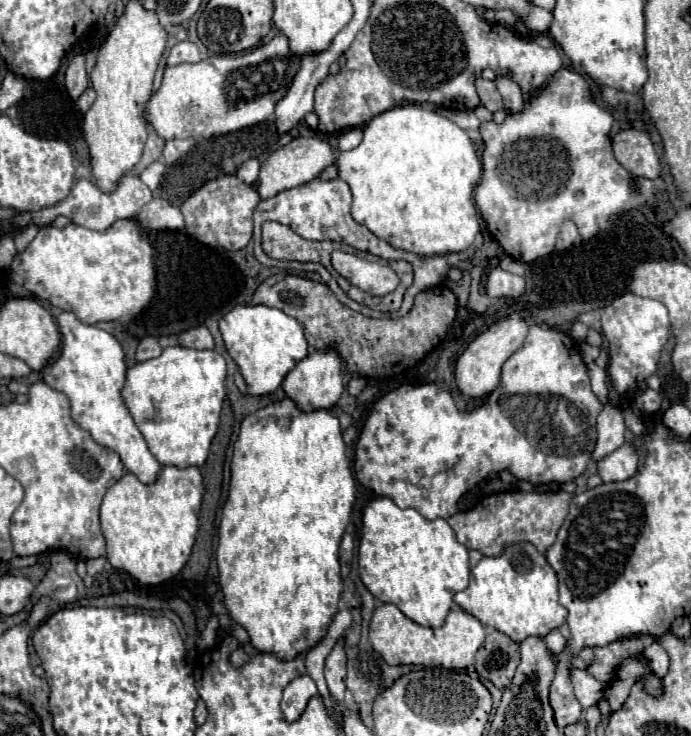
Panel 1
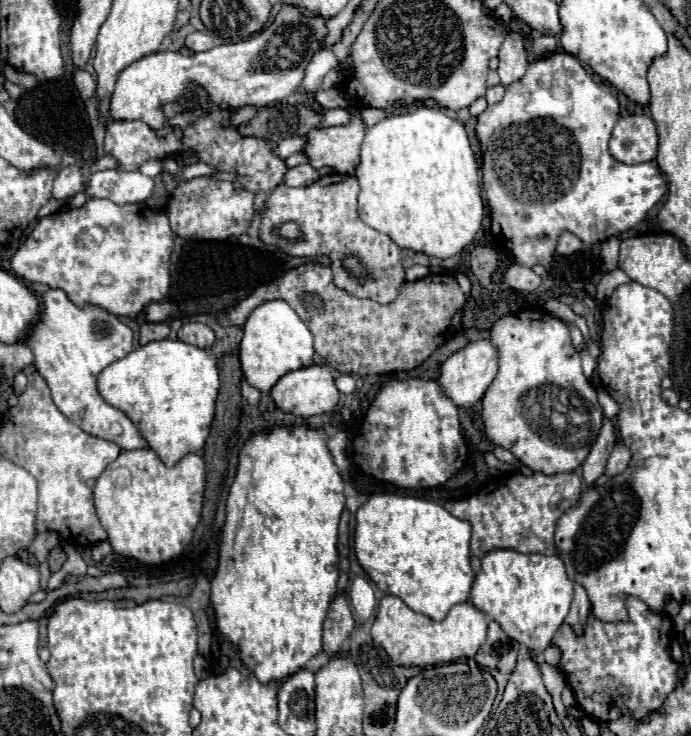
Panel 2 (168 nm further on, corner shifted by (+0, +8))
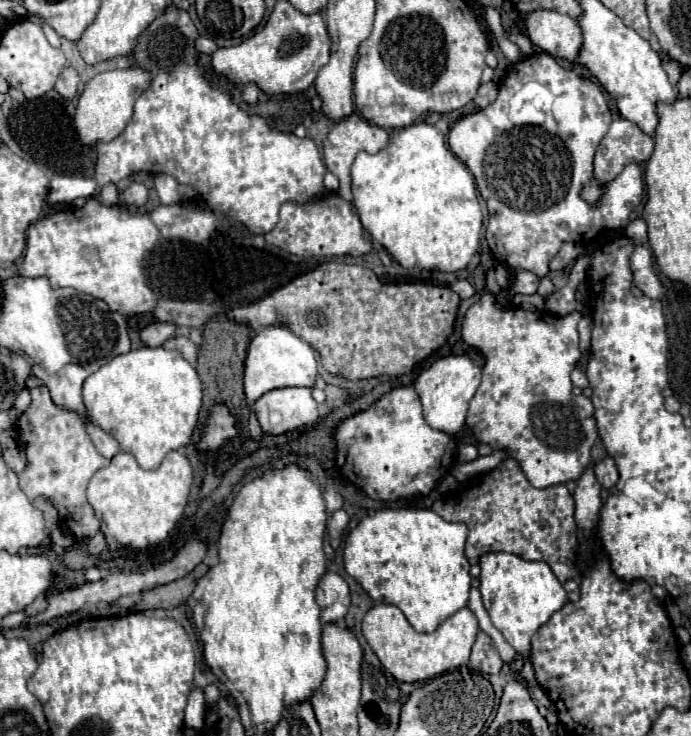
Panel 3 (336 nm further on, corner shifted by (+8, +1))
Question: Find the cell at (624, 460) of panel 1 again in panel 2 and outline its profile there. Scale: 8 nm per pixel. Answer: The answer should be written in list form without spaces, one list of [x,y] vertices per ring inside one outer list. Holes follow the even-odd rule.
[[[618,443],[614,447],[614,451],[610,453],[610,459],[608,459],[608,465],[606,465],[606,475],[608,477],[616,477],[622,471],[626,471],[628,463],[630,463],[630,457],[632,457],[632,453],[628,451],[628,447],[624,447],[622,443]]]

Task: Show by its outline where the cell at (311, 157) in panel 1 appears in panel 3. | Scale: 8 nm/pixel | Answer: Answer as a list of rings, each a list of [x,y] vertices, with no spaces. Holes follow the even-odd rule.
[[[352,112],[350,116],[338,120],[332,130],[328,132],[328,138],[324,140],[324,160],[326,160],[326,168],[338,176],[338,180],[342,182],[342,198],[352,202],[352,192],[350,192],[350,168],[352,168],[352,162],[354,162],[354,156],[360,152],[360,150],[366,150],[370,154],[374,154],[376,150],[384,148],[384,142],[388,142],[388,132],[376,124],[370,124],[366,122],[360,114]]]

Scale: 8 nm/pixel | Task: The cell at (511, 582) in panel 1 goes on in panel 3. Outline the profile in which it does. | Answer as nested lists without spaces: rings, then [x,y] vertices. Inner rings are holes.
[[[490,552],[480,558],[480,594],[486,612],[492,618],[492,624],[502,632],[506,642],[524,656],[522,678],[530,686],[530,694],[538,706],[551,708],[552,700],[546,696],[542,686],[536,682],[532,660],[530,660],[530,640],[540,626],[544,626],[554,612],[558,612],[568,596],[558,578],[554,576],[552,568],[546,562],[528,562],[514,554],[506,552]]]

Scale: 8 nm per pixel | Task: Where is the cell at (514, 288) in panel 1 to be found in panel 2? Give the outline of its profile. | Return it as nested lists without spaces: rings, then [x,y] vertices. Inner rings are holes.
[[[512,265],[506,271],[506,283],[516,289],[516,291],[526,291],[532,293],[536,291],[536,287],[542,283],[542,279],[530,269],[530,267],[522,267],[522,265]]]

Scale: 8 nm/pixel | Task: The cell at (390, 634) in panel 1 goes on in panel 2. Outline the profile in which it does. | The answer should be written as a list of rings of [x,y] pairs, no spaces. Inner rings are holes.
[[[386,595],[378,605],[378,613],[372,625],[372,639],[380,643],[396,665],[438,665],[458,659],[470,659],[484,643],[488,631],[488,615],[476,609],[470,601],[458,603],[450,609],[444,621],[432,621],[426,615],[414,613],[400,597]]]

